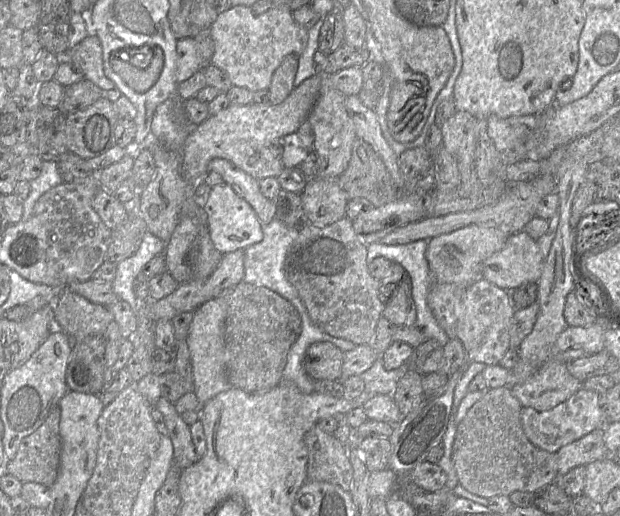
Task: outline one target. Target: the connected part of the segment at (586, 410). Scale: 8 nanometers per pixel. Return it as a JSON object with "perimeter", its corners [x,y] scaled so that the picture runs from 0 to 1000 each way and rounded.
{"perimeter":[[[942,752],[889,795],[869,798],[855,789],[842,789],[840,822],[852,853],[866,868],[897,878],[903,868],[948,843],[956,833],[974,828],[968,789],[969,766]]]}

